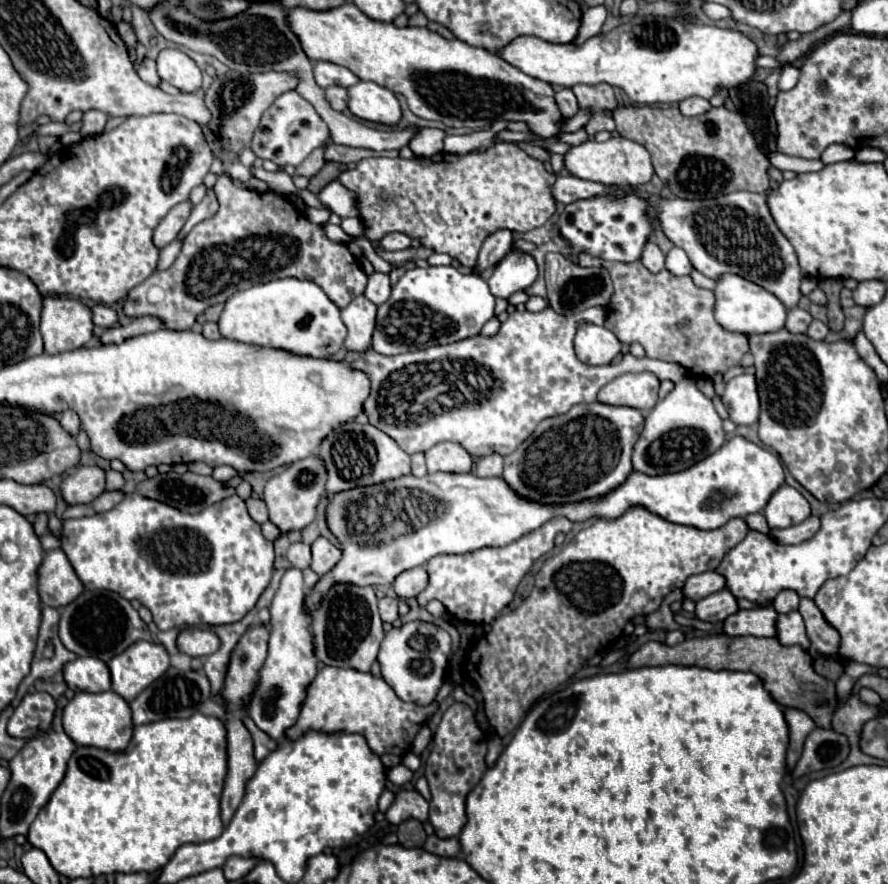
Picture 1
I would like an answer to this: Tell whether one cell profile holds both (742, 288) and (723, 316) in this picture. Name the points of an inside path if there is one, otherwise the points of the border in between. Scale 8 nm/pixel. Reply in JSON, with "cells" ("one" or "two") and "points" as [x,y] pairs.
{"cells":"one","points":[[735,303]]}

